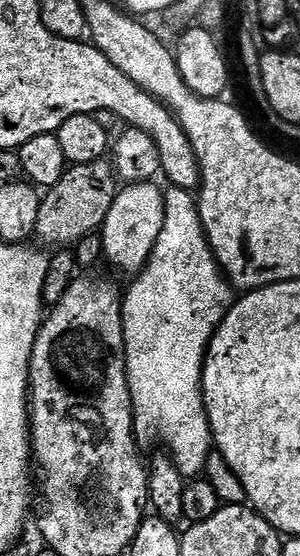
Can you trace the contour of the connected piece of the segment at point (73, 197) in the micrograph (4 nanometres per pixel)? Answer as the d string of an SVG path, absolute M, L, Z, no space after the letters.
M103 160L93 165L72 165L65 168L62 179L43 194L35 236L52 247L72 247L75 241L88 237L104 224L118 192L118 178Z

